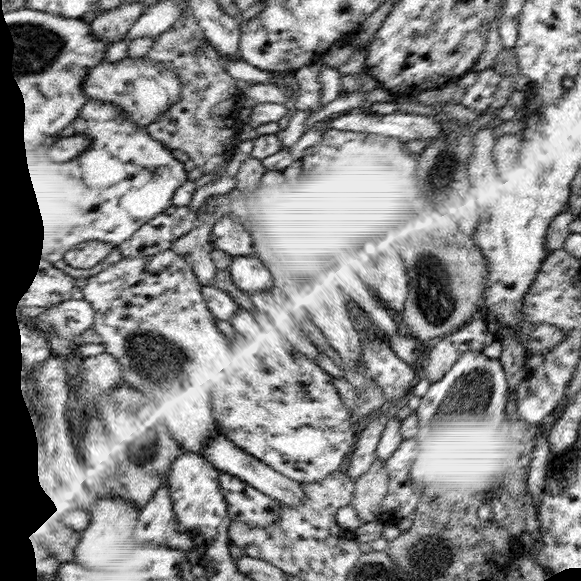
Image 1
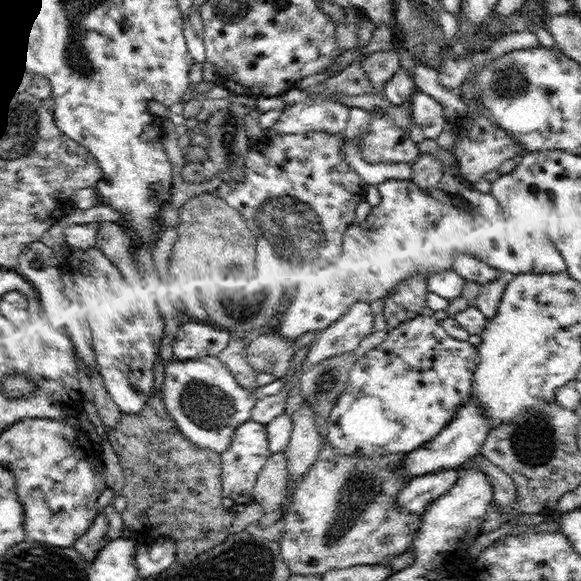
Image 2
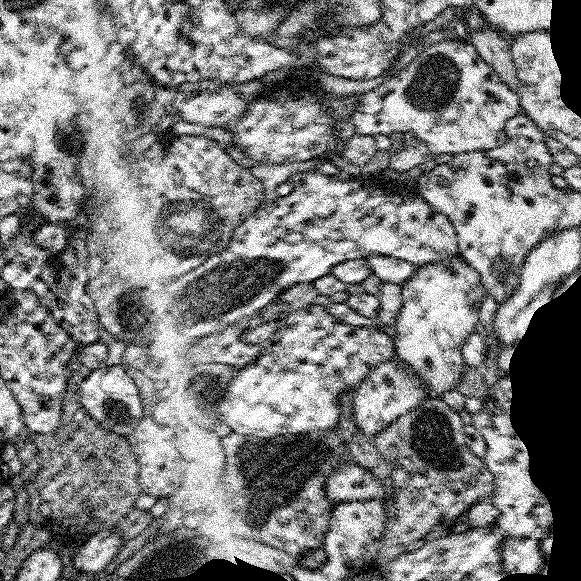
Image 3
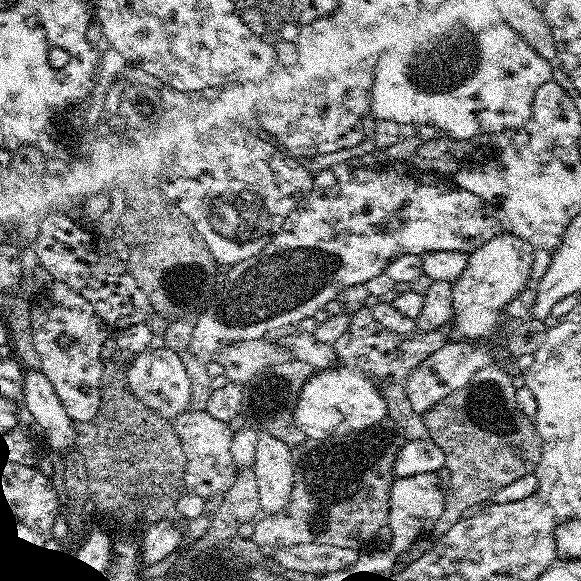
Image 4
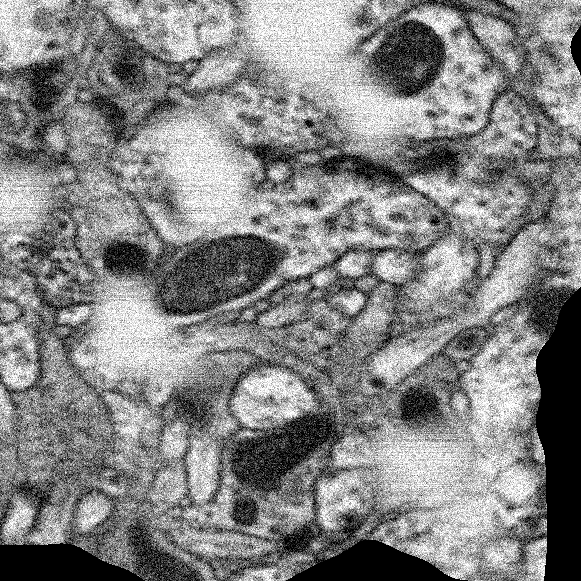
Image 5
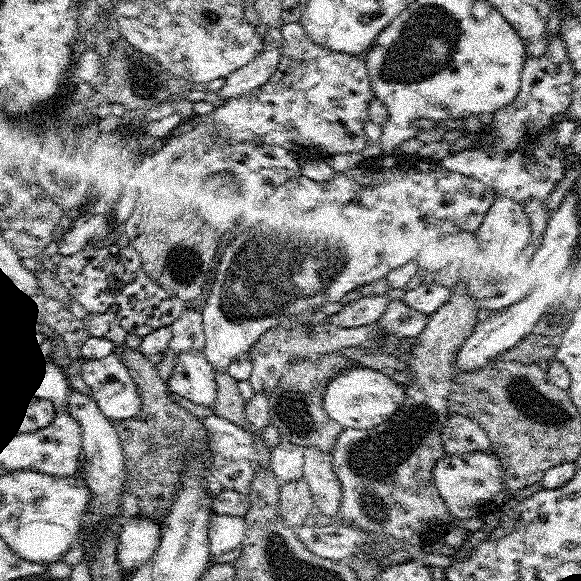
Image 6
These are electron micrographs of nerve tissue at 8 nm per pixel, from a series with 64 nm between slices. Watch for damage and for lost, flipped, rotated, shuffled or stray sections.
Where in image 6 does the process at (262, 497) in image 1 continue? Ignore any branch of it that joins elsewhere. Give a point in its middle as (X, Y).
(464, 435)

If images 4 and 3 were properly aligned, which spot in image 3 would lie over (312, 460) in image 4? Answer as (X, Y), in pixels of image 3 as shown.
(245, 454)

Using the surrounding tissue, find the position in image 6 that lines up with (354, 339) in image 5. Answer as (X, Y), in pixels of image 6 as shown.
(437, 332)

